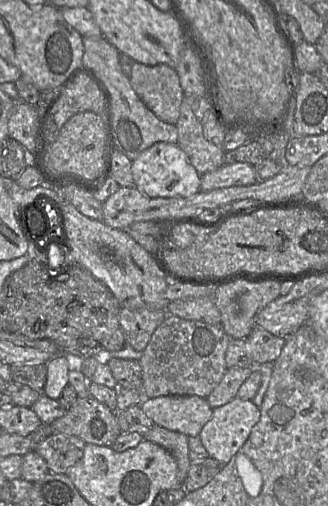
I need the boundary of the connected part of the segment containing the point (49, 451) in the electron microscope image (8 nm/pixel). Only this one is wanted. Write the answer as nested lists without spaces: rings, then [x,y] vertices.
[[[52,433],[35,448],[46,462],[49,473],[65,474],[83,456],[86,443],[73,435]]]

